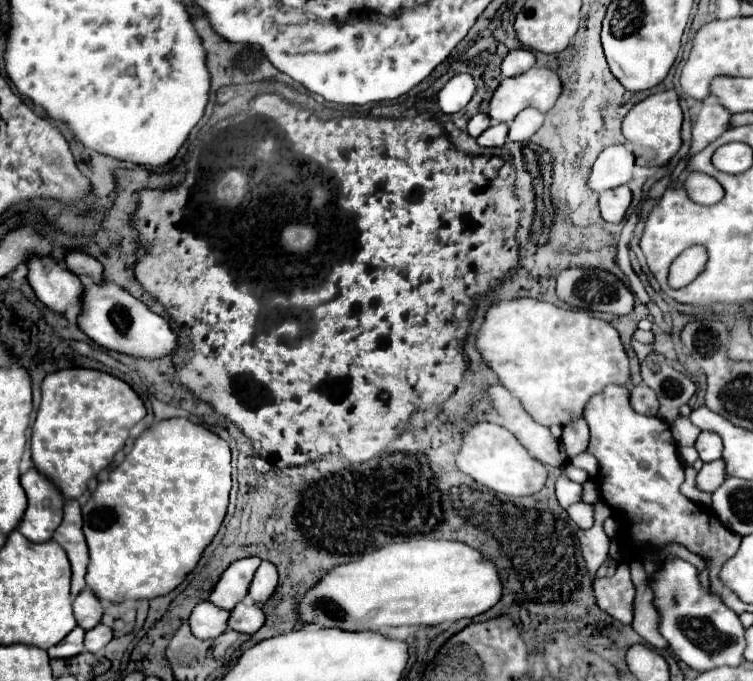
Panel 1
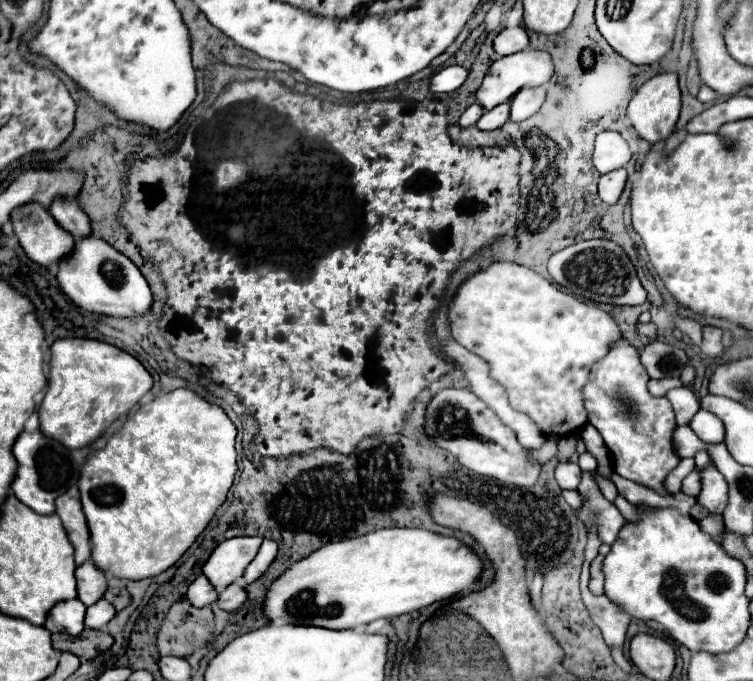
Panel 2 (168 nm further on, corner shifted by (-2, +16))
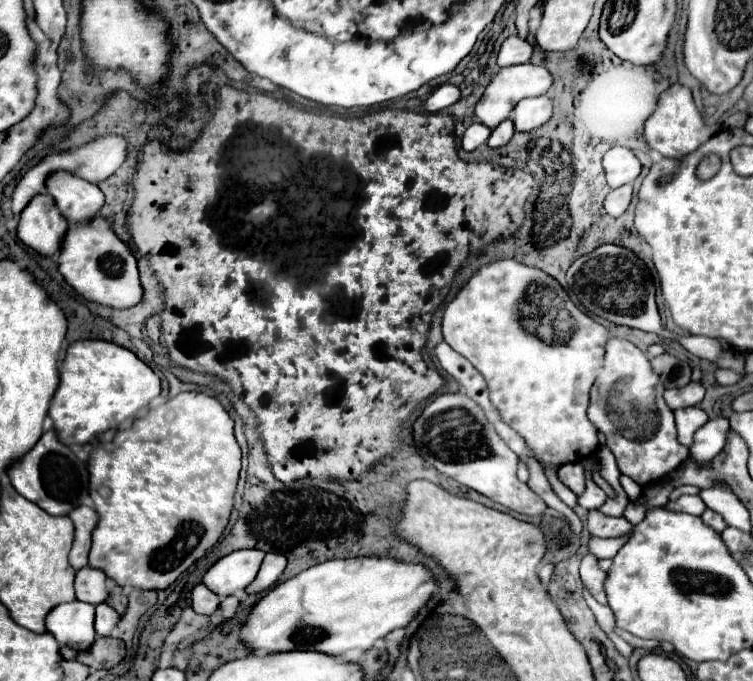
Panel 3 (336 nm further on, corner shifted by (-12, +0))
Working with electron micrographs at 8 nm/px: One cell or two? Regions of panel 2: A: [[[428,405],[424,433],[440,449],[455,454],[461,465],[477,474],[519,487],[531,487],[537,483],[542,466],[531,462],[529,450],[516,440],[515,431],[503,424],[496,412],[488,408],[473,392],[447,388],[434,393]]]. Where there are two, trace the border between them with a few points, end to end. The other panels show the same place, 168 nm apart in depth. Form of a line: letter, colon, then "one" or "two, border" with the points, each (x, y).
A: one

